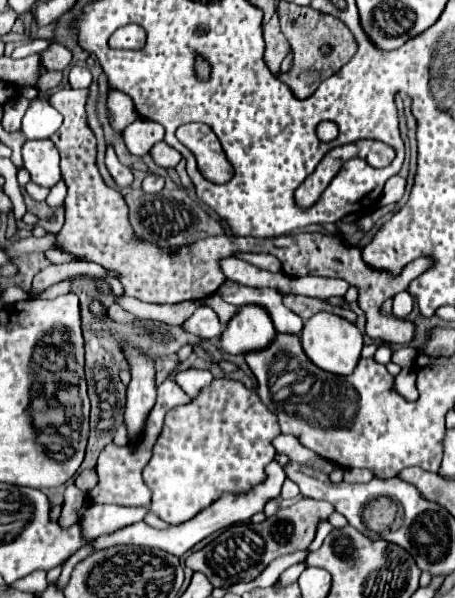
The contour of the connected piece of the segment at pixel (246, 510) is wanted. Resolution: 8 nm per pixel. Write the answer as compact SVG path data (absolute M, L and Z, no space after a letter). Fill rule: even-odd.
M273 461L273 463L269 463L269 467L267 467L267 479L265 479L261 485L257 485L257 487L249 489L249 493L241 493L241 495L225 493L225 495L223 495L221 499L217 499L213 505L209 505L209 507L203 509L199 515L195 515L193 519L189 519L189 521L185 521L185 523L181 523L181 525L167 527L167 529L153 529L153 527L149 527L147 523L139 521L139 523L135 523L135 525L129 525L129 527L119 529L117 533L101 535L99 539L95 539L95 541L91 541L91 543L93 543L95 549L113 547L113 545L117 545L117 543L123 543L123 545L139 545L139 547L163 549L163 551L167 551L167 553L171 553L171 555L181 557L181 555L187 553L195 543L199 543L201 539L209 537L211 533L226 529L236 523L249 521L255 513L263 511L263 507L267 505L267 501L277 499L277 497L281 495L283 481L285 481L285 471L283 471L283 467L281 467L277 461Z

